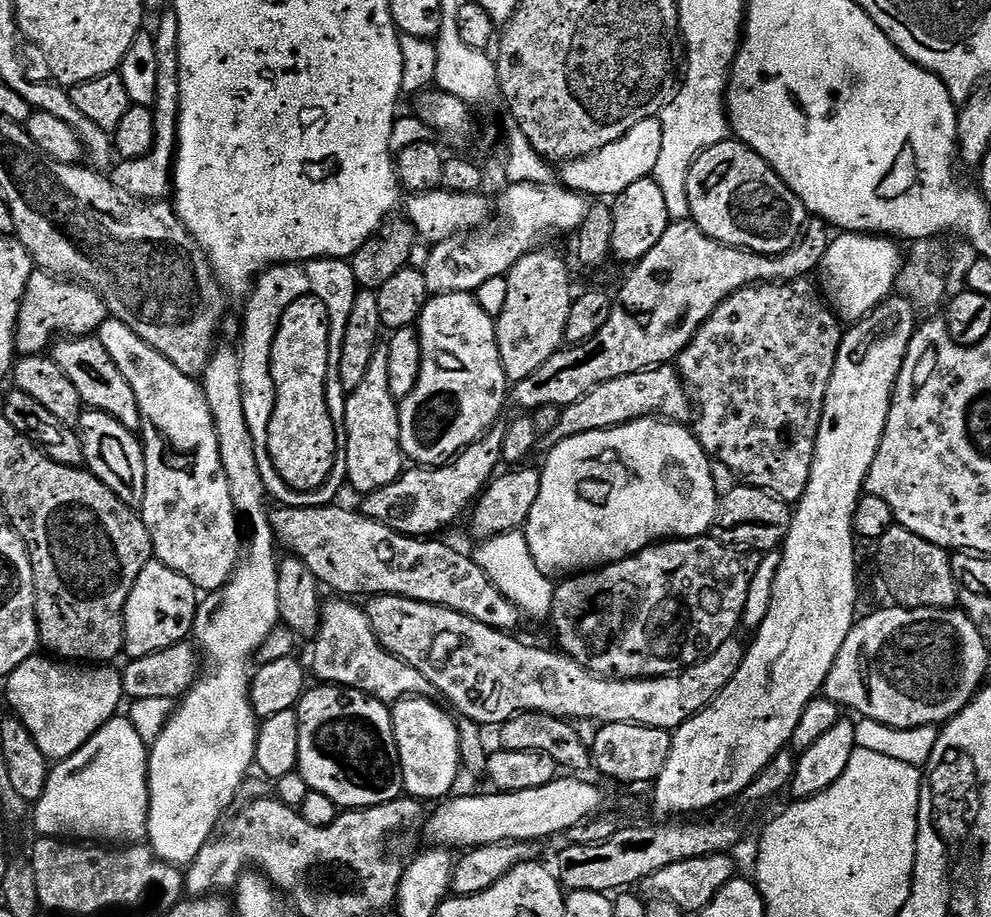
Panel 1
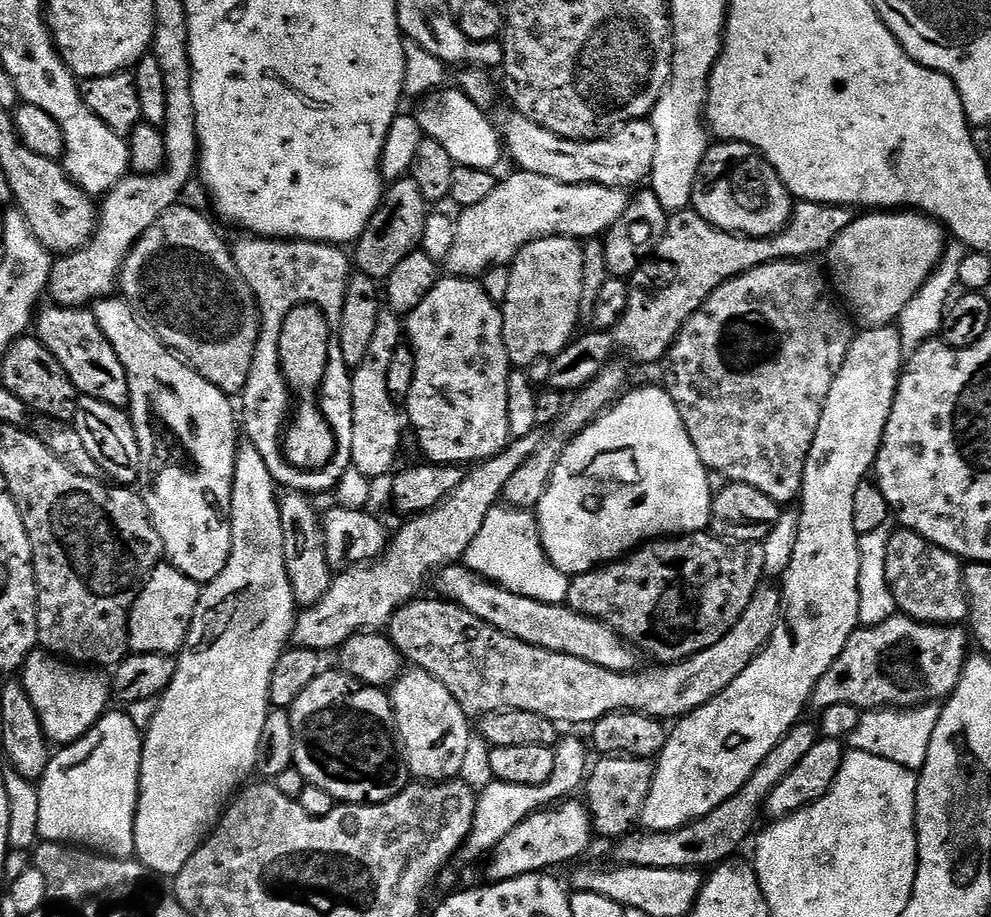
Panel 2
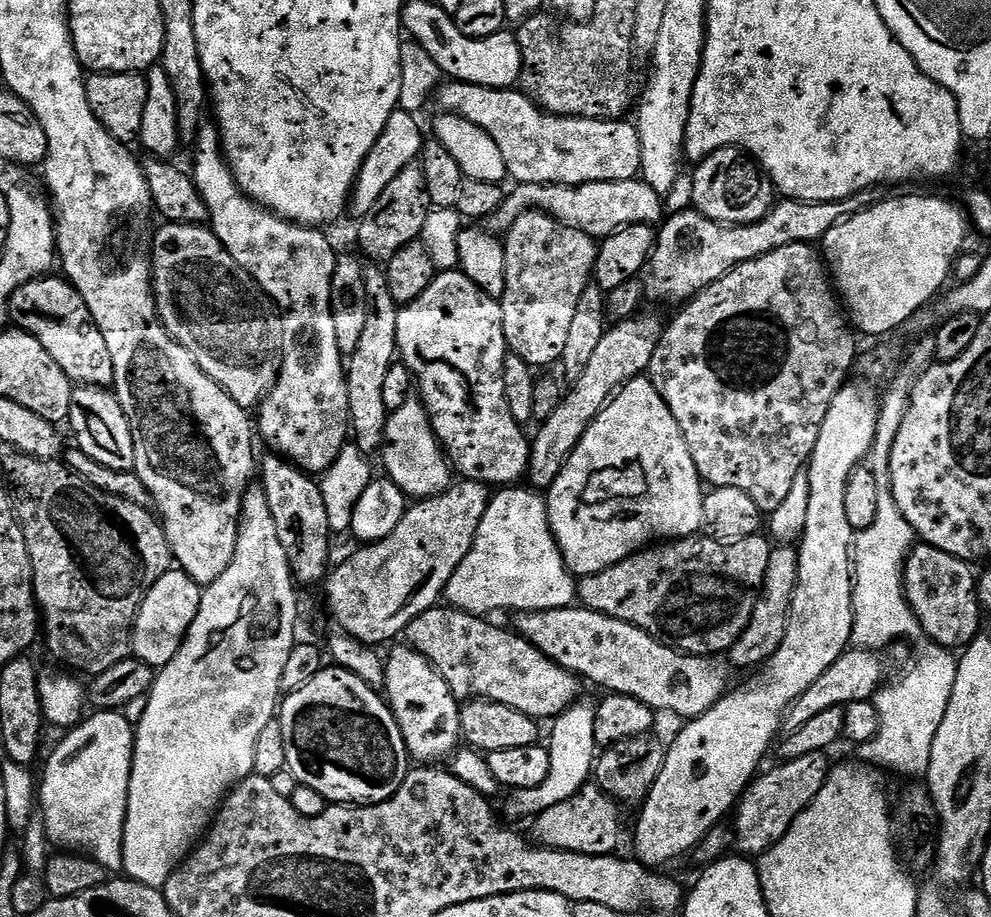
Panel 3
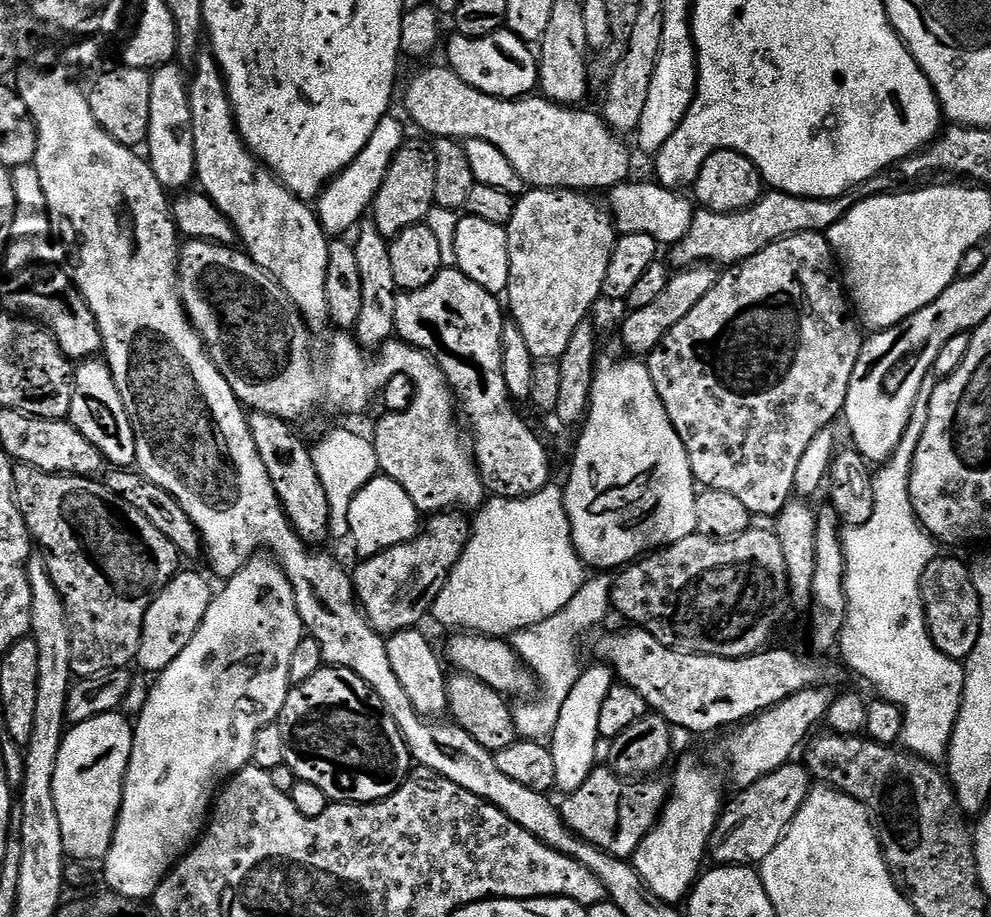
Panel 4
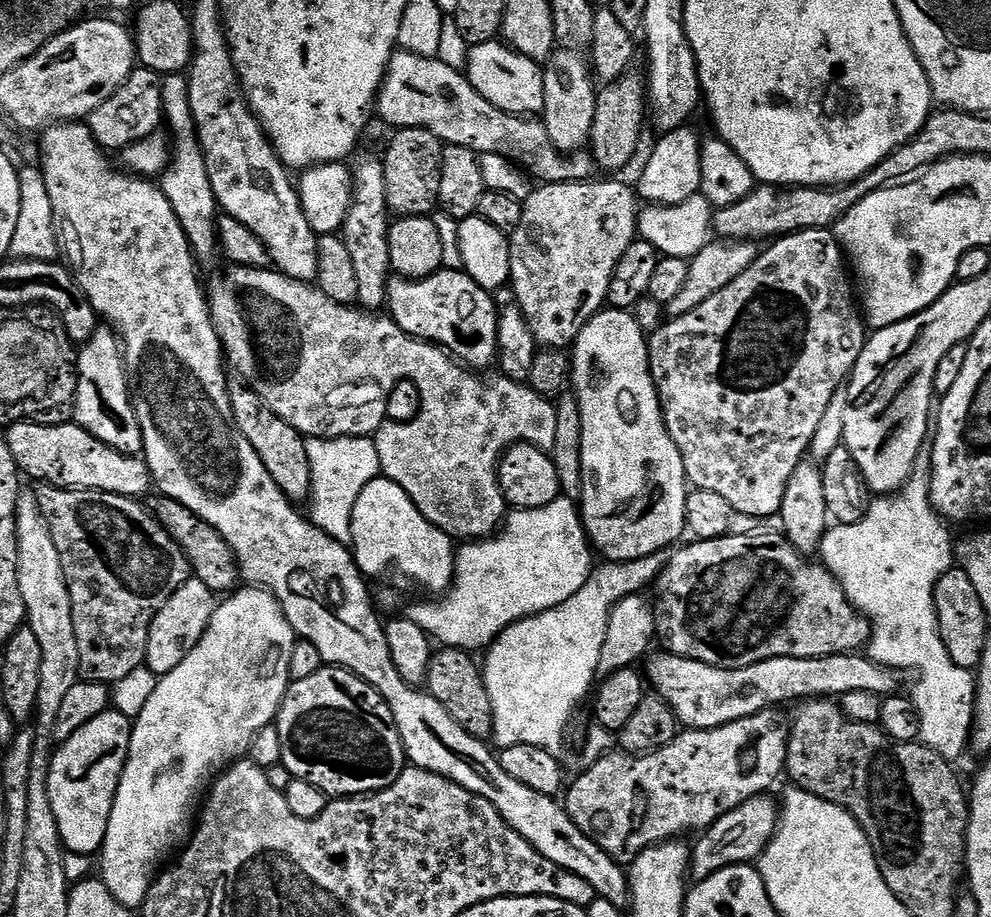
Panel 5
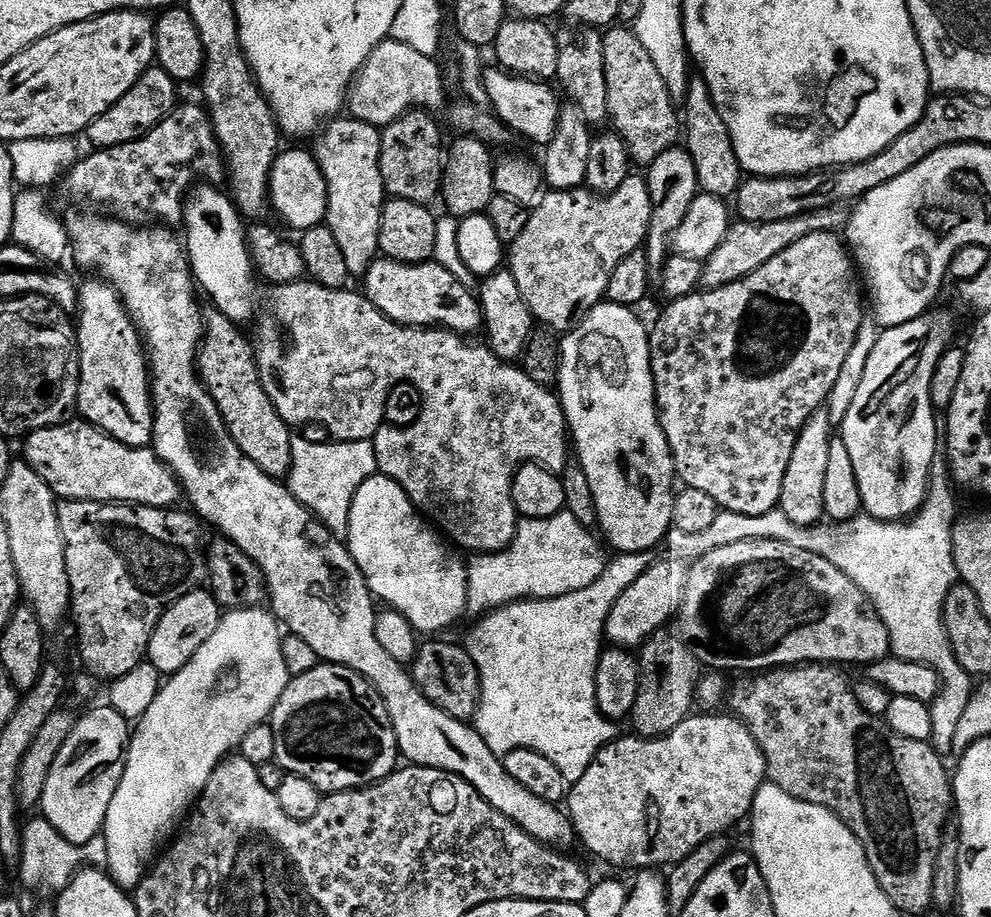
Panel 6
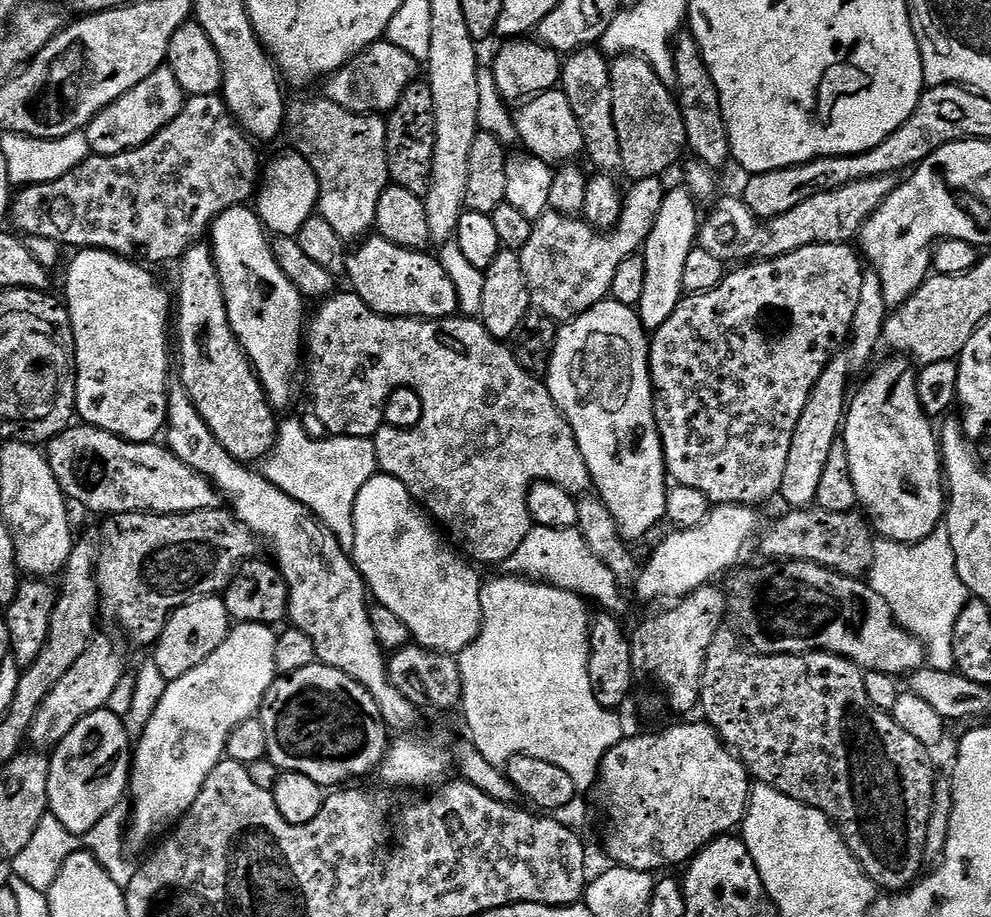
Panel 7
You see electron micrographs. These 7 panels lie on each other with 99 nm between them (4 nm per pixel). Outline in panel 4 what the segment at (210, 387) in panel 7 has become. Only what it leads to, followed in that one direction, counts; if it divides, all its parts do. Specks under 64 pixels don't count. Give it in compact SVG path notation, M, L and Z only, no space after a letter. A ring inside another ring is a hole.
M249 411L247 417L254 446L258 446L258 454L266 465L266 474L270 474L270 482L274 482L274 490L290 526L305 544L323 545L320 543L330 536L330 502L326 502L326 490L322 490L322 478L318 478L312 448L296 437L292 429L295 427L289 421L265 412Z

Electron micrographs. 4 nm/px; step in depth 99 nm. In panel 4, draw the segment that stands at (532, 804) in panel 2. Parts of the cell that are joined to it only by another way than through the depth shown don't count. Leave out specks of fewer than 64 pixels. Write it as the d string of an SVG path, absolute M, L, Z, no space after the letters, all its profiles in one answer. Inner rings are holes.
M596 662L593 668L585 667L581 671L578 682L574 682L574 690L562 702L562 714L558 714L558 726L554 726L550 737L550 747L554 758L554 774L556 788L561 793L577 792L590 778L593 768L597 767L596 743L601 743L602 737L598 730L598 718L602 714L602 701L610 694L614 683L614 673L607 664Z

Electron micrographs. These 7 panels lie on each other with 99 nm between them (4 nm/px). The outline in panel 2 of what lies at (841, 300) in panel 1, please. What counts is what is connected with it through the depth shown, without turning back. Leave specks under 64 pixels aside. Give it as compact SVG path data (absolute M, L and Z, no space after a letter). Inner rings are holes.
M876 210L861 215L850 226L846 226L842 234L838 234L826 253L827 271L830 276L832 271L831 279L834 284L836 279L836 284L844 295L846 308L848 303L847 311L853 317L856 315L868 328L883 328L891 325L902 314L906 302L910 302L910 298L914 298L914 294L922 290L926 278L930 278L940 255L944 253L945 243L945 229L935 220L915 210Z

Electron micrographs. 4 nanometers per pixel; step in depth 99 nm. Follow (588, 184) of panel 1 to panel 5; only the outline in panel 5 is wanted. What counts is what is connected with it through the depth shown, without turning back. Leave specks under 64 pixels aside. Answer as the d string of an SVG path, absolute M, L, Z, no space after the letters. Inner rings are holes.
M403 50L393 52L374 108L389 124L389 129L425 128L444 144L466 146L477 154L498 154L519 166L529 177L545 184L586 180L594 172L587 151L561 154L550 142L550 134L539 119L498 110L498 106L486 102L486 98L474 90L461 69L459 72L451 68L444 58L419 56Z

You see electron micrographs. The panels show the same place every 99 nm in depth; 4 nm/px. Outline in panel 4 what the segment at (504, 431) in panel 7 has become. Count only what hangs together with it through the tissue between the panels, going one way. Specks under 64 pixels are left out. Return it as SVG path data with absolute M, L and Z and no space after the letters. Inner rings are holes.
M201 240L187 241L180 249L180 265L176 276L180 279L180 301L184 303L184 313L202 338L222 378L230 382L230 390L234 390L245 409L274 414L289 422L297 422L303 416L310 415L322 404L330 412L360 414L375 397L377 399L383 393L386 383L394 378L396 370L400 370L414 384L414 401L404 411L383 413L372 433L381 473L398 482L422 514L468 510L464 508L476 510L485 503L484 483L476 469L473 453L465 437L463 440L456 422L456 403L452 389L448 387L440 367L427 352L393 338L381 345L378 352L380 356L370 363L365 349L361 348L353 335L338 332L332 340L326 364L314 366L313 333L308 327L308 321L288 297L286 290L282 290L282 286L278 286L267 272L262 271L248 257L247 252Z

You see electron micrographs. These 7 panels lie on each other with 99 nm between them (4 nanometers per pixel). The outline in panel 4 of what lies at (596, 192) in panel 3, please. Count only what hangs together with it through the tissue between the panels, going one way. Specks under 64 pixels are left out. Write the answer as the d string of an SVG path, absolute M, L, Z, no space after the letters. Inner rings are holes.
M625 182L611 189L612 208L610 215L612 223L615 224L617 233L620 234L650 234L657 245L671 246L690 230L694 204L691 199L687 200L687 195L677 194L671 188L664 188L661 184L649 182L649 184L632 184Z

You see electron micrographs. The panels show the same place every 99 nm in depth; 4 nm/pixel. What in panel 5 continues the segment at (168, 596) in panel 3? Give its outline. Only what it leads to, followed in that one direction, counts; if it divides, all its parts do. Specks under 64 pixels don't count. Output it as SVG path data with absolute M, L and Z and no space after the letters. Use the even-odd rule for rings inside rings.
M189 578L185 584L178 586L178 590L168 599L166 606L158 610L150 626L148 645L144 655L144 664L157 678L174 670L174 666L178 666L178 662L182 662L182 658L186 658L186 654L190 654L190 650L198 646L202 634L206 634L208 624L216 612L217 603L217 597L205 584L198 582L195 578Z

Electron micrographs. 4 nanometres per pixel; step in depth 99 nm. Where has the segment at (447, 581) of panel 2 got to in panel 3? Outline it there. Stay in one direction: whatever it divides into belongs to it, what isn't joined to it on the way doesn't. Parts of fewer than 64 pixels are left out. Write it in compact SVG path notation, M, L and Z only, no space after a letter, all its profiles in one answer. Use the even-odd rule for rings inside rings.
M569 606L542 610L541 612L521 612L515 617L515 631L546 654L558 666L568 672L575 672L585 681L593 680L603 691L617 696L633 696L657 713L673 712L683 718L695 718L706 714L729 691L727 667L719 668L715 659L706 656L690 656L687 652L677 652L675 648L658 642L646 630L618 618L610 618L583 606Z

